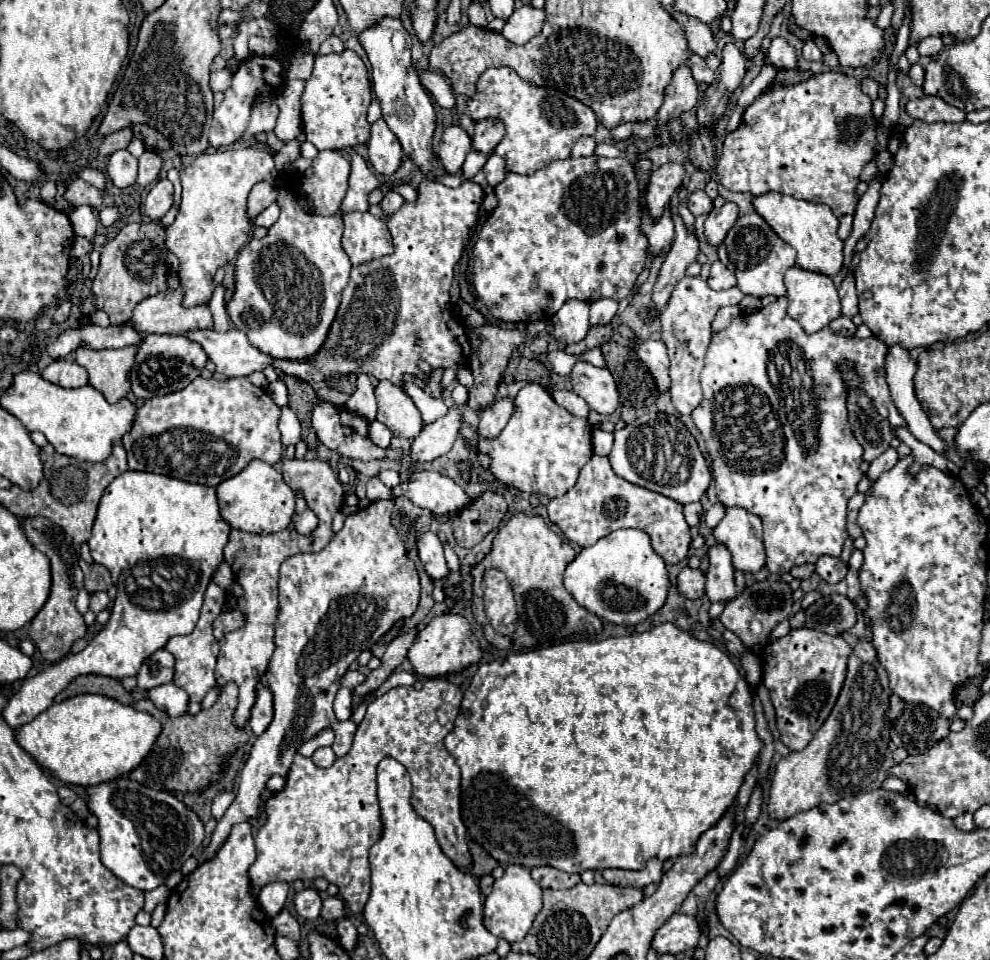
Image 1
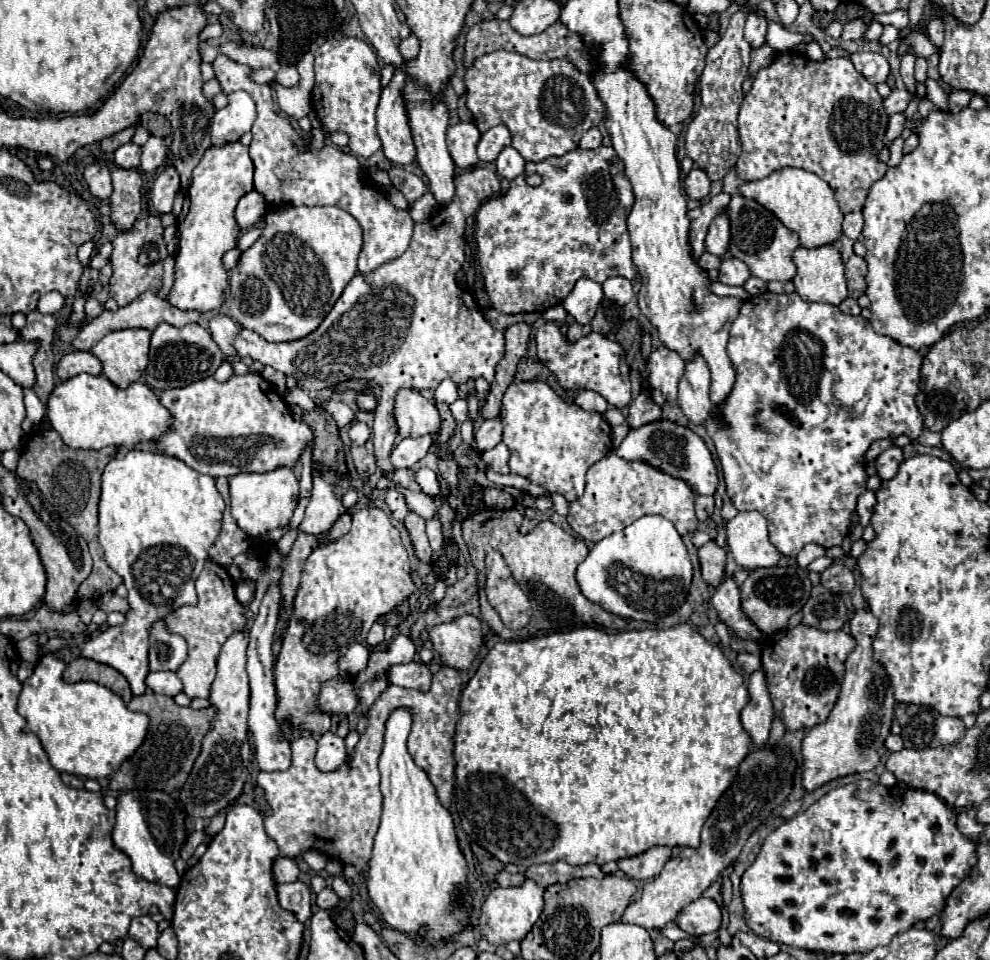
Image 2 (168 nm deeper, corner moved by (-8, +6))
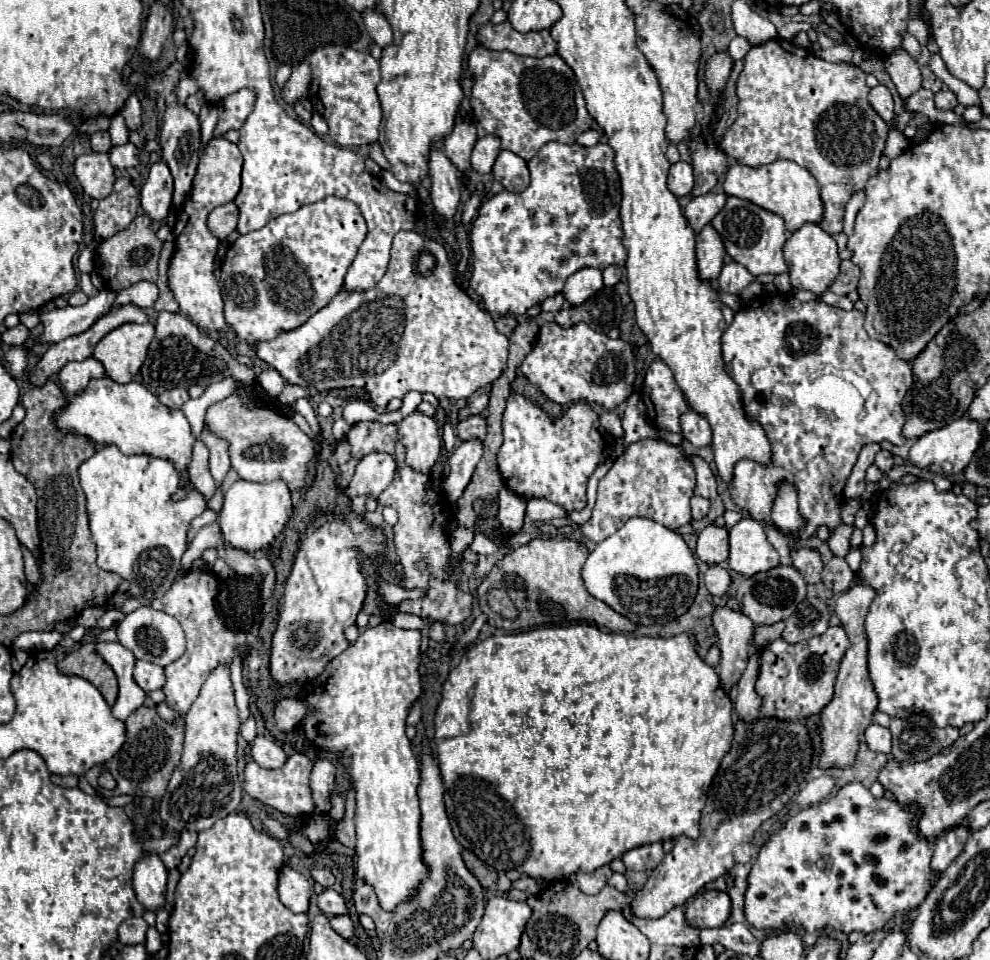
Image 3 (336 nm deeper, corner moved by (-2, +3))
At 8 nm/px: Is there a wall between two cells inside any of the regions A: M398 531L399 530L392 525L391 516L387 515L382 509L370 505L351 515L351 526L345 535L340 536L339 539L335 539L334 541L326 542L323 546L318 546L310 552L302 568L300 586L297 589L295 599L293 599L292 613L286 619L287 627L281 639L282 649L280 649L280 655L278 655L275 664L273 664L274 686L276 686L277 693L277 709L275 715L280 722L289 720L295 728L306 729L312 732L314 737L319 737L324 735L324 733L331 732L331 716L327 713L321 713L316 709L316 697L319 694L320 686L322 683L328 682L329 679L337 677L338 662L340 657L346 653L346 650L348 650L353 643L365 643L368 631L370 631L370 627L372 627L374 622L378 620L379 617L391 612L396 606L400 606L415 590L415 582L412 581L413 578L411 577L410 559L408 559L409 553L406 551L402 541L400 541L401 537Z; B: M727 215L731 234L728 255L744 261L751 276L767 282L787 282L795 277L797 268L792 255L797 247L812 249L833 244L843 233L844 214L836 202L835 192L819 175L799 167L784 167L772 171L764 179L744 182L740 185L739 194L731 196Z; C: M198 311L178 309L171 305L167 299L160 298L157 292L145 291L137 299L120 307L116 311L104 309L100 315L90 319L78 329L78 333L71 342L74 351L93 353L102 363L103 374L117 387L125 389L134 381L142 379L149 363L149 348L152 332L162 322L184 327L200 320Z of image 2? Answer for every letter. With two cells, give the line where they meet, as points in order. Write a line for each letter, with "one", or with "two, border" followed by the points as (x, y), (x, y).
A: one
B: two, border (739, 194), (753, 198), (770, 210), (797, 235), (801, 246)
C: two, border (151, 332), (147, 328), (140, 327), (120, 328), (107, 332), (91, 347), (91, 351)

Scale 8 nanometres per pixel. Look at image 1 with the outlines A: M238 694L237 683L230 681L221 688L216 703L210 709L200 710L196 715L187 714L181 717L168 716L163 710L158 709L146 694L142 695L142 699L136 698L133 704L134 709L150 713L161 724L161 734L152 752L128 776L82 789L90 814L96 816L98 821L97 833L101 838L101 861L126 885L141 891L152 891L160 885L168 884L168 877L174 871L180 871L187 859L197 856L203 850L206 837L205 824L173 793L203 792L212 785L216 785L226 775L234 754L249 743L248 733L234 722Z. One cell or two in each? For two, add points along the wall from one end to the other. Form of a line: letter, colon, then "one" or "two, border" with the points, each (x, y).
A: two, border (126, 776), (146, 786), (173, 792)

